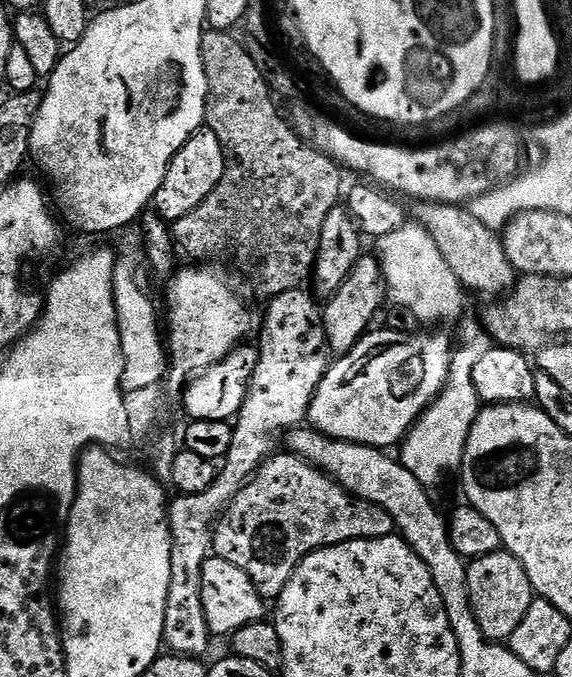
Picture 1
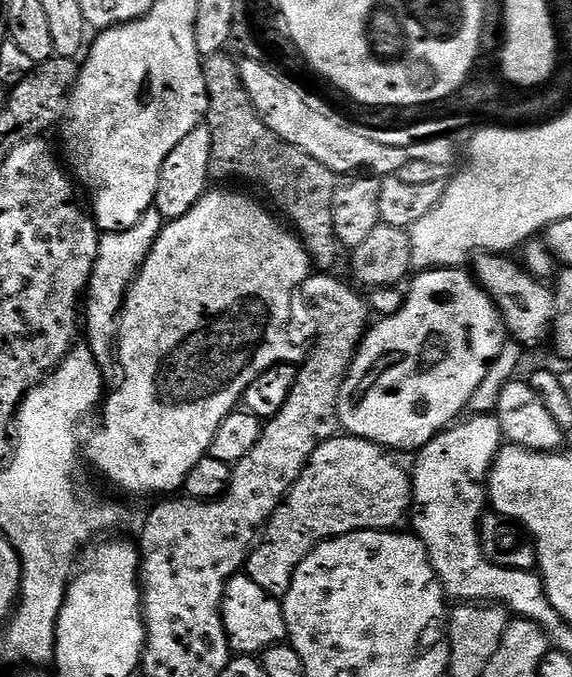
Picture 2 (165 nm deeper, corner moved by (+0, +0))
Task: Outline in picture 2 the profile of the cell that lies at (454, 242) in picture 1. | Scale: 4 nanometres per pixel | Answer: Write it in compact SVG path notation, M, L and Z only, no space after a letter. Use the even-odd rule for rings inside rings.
M480 254L475 257L476 272L474 279L481 290L495 304L504 322L505 333L516 341L522 349L536 348L539 344L549 343L556 322L556 297L547 283L526 271L504 254Z

